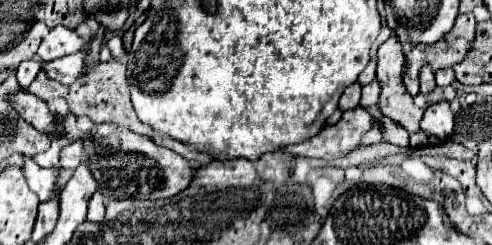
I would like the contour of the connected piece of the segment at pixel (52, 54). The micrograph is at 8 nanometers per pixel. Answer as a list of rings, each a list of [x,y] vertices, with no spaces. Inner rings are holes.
[[[57,25],[41,41],[39,51],[37,51],[37,57],[47,63],[47,61],[55,61],[59,57],[77,53],[83,47],[85,47],[85,41],[73,29],[63,27],[63,25]]]

